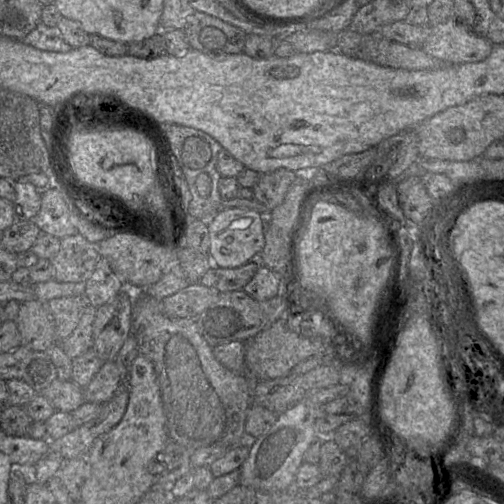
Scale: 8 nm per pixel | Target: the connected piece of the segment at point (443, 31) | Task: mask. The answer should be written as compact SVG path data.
M452 17L438 25L430 25L430 35L421 48L446 63L461 64L486 59L493 44Z

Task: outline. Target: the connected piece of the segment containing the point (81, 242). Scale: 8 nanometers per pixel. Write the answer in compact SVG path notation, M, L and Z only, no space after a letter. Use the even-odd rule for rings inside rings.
M80 234L61 239L60 250L51 260L54 280L63 283L86 282L98 262L97 245Z

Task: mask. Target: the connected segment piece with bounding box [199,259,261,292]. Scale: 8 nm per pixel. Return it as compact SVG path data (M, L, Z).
M258 259L251 260L238 268L220 268L212 264L199 283L219 292L244 291L244 287L260 266Z

